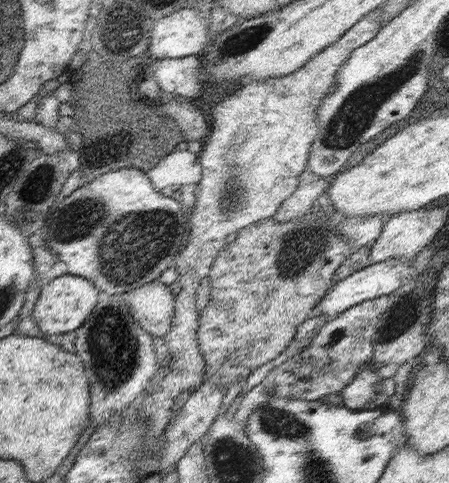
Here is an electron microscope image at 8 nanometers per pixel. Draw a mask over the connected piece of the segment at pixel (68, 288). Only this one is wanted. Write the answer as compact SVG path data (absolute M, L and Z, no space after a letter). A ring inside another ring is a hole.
M70 274L57 277L53 283L45 285L45 287L42 285L42 289L41 297L39 297L31 317L45 335L47 333L60 334L76 331L89 318L89 315L97 306L101 292L99 288L95 287L85 277Z

